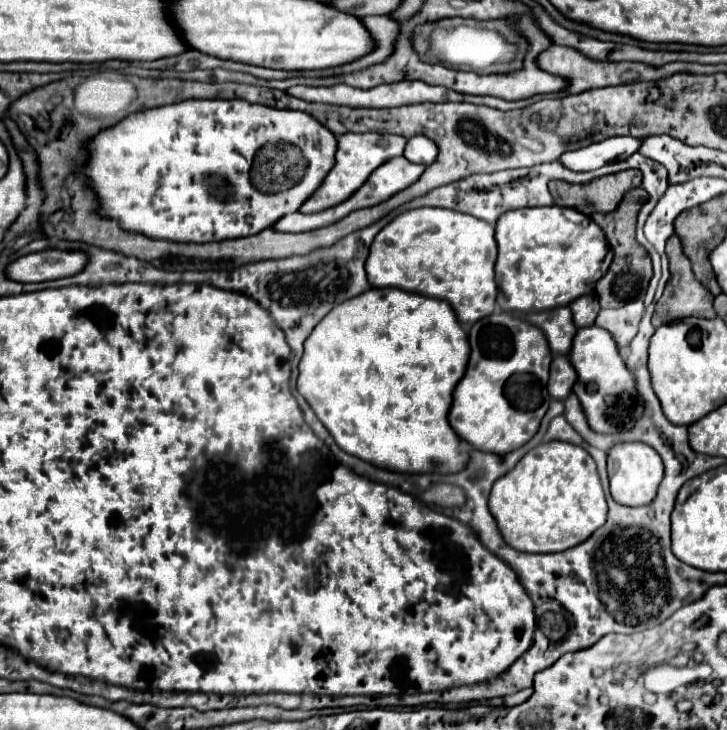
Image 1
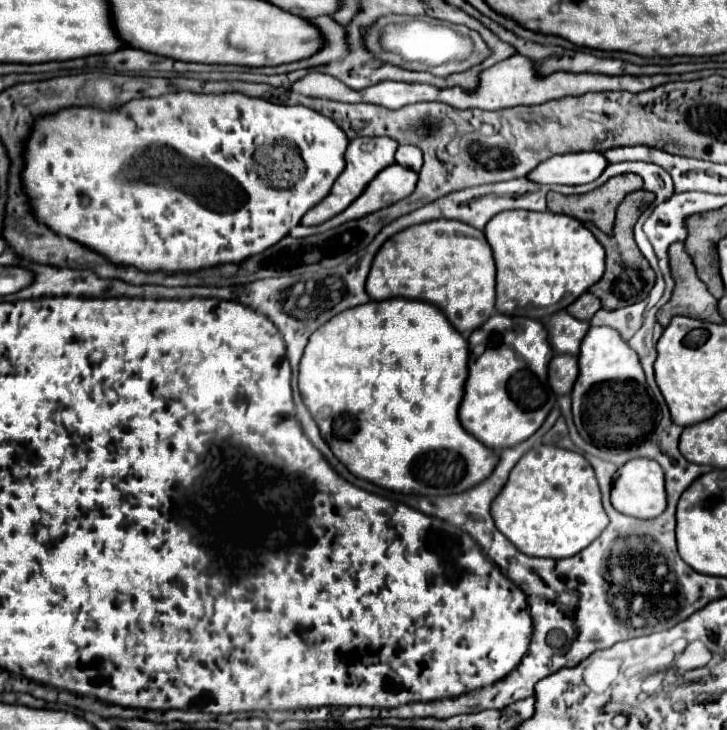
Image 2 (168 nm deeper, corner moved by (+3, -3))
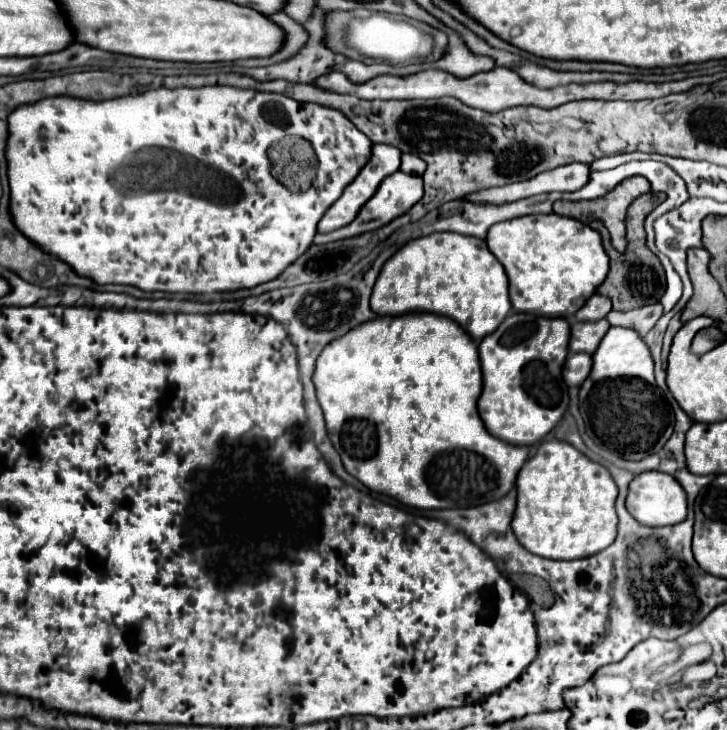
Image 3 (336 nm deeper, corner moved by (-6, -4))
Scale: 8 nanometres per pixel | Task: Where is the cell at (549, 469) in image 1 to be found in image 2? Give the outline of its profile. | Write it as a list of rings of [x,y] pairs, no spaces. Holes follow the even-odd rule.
[[[537,445],[521,457],[507,485],[495,497],[491,515],[497,529],[521,553],[531,557],[571,557],[591,545],[609,525],[589,461],[555,445]]]

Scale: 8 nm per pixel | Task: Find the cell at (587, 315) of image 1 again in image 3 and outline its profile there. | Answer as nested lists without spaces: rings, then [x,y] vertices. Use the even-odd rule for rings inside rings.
[[[594,294],[592,298],[588,298],[588,302],[574,314],[576,320],[602,320],[608,312],[612,310],[612,304],[610,300],[606,300],[606,296],[600,296],[600,294]]]

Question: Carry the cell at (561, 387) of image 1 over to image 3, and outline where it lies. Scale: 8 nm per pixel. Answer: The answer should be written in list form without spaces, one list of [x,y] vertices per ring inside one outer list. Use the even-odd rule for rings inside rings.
[[[568,354],[564,368],[562,368],[562,378],[568,386],[580,386],[592,368],[592,356],[590,354]]]

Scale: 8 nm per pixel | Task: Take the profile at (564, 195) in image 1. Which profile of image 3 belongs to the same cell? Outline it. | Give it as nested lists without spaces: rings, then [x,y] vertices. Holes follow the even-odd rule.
[[[630,176],[626,180],[622,180],[612,192],[608,192],[606,196],[602,198],[596,198],[596,200],[586,200],[586,202],[568,202],[568,200],[558,200],[554,202],[554,212],[560,214],[560,216],[568,216],[568,218],[576,218],[584,224],[590,224],[592,220],[602,220],[604,226],[608,228],[610,236],[612,236],[612,246],[618,250],[618,252],[624,252],[626,250],[626,230],[624,230],[624,220],[626,220],[626,210],[628,206],[642,194],[650,192],[650,182],[644,178],[644,176]]]

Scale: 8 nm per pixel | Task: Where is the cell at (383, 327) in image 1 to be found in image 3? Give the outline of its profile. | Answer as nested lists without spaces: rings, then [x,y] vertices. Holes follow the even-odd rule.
[[[408,312],[402,316],[376,316],[374,320],[358,324],[350,332],[340,336],[338,340],[332,340],[330,344],[326,344],[326,348],[320,352],[320,356],[316,360],[316,370],[314,370],[312,382],[316,386],[318,402],[324,410],[328,438],[332,440],[336,452],[342,456],[342,462],[344,462],[344,468],[348,470],[348,474],[358,478],[372,492],[392,496],[398,502],[402,502],[404,506],[422,508],[422,510],[454,508],[454,506],[466,508],[466,506],[474,506],[474,496],[476,496],[476,504],[486,504],[490,500],[498,500],[504,496],[506,490],[510,490],[514,486],[516,474],[522,468],[522,464],[526,462],[528,448],[506,444],[486,432],[486,428],[478,416],[478,408],[476,408],[478,396],[482,392],[482,370],[480,370],[480,358],[478,358],[478,344],[466,332],[462,332],[462,328],[454,320],[450,320],[446,316],[432,314],[432,312]]]

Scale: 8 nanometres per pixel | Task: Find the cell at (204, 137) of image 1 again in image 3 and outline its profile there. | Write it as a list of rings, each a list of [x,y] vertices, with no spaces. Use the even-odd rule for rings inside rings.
[[[202,86],[202,88],[158,88],[144,94],[130,94],[112,100],[80,100],[68,96],[56,96],[52,100],[40,100],[38,104],[24,104],[10,114],[10,136],[6,146],[8,158],[8,178],[10,178],[10,212],[14,224],[24,236],[38,242],[44,252],[66,260],[78,274],[88,274],[96,284],[132,284],[146,292],[180,292],[180,294],[210,294],[210,292],[230,292],[238,288],[252,288],[266,280],[276,278],[286,264],[294,262],[312,244],[316,234],[316,224],[324,212],[342,196],[344,188],[356,178],[362,166],[370,158],[372,142],[362,134],[342,112],[326,108],[320,104],[302,104],[284,94],[240,90],[230,86]],[[284,136],[300,136],[308,140],[318,156],[316,180],[304,192],[290,192],[270,174],[270,160],[266,150],[272,142]]]

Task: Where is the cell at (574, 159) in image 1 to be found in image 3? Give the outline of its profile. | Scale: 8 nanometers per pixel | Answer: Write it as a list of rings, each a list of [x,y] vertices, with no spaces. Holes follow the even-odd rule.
[[[574,162],[566,166],[558,166],[554,170],[540,172],[538,176],[530,180],[520,180],[514,184],[506,184],[506,188],[488,188],[486,192],[470,194],[468,200],[474,202],[490,202],[490,204],[502,204],[510,200],[518,200],[522,196],[534,196],[542,192],[574,192],[580,190],[586,182],[590,182],[590,164]]]

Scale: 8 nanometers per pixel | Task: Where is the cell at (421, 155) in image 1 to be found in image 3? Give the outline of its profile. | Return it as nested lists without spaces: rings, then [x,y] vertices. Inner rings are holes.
[[[404,154],[402,156],[402,172],[408,172],[408,174],[418,174],[422,176],[424,170],[426,170],[426,162],[420,158],[420,156],[414,156],[414,154]]]

